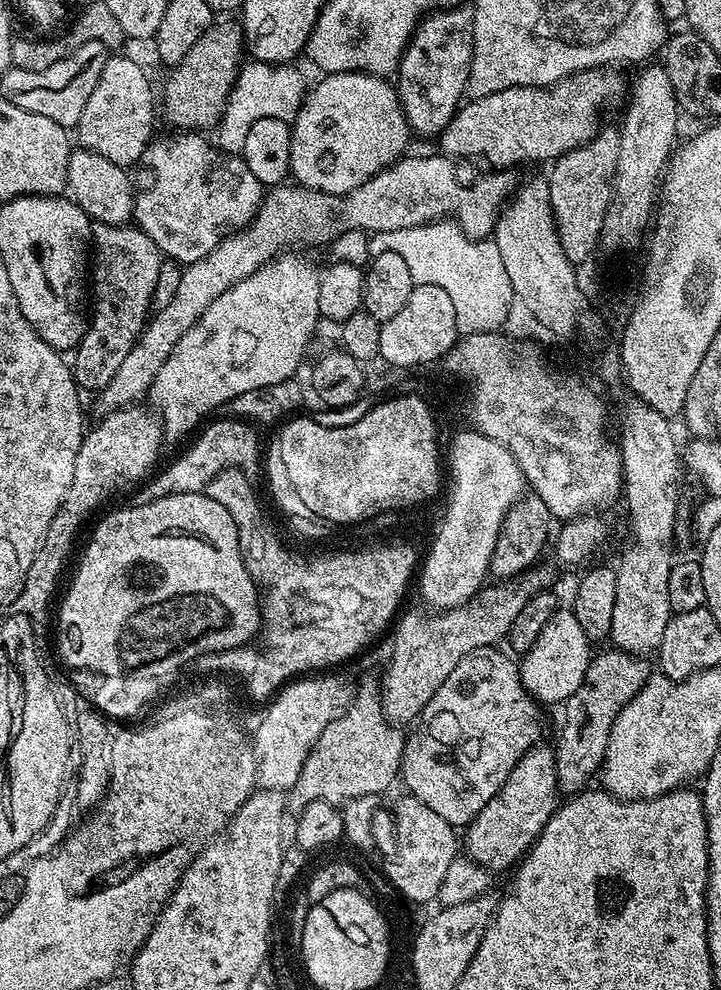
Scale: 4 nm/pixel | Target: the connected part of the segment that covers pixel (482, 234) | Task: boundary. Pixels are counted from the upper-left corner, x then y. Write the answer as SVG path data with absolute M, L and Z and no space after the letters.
M443 154L436 156L412 156L405 155L396 161L391 168L379 172L376 176L370 177L362 186L350 190L344 196L331 196L325 192L316 192L312 188L302 188L292 182L285 182L269 187L264 193L263 200L260 201L260 208L256 212L250 224L245 224L243 228L231 232L229 236L218 242L206 258L198 258L198 262L183 265L183 272L179 279L179 287L175 291L174 298L162 309L154 312L144 326L144 331L136 339L136 345L126 354L126 359L122 366L118 366L118 374L110 378L110 382L98 393L101 413L107 414L116 412L119 408L126 408L135 405L143 395L151 393L152 383L162 370L166 358L182 342L182 334L190 330L206 314L206 306L218 298L218 294L226 294L230 286L242 282L242 278L250 278L254 270L258 270L267 260L272 260L289 250L300 250L303 244L324 244L331 245L346 230L362 230L366 233L374 232L399 232L403 233L404 228L419 229L427 225L435 218L439 212L453 212L456 220L460 223L459 231L473 242L479 242L491 237L496 230L496 218L500 214L500 209L504 207L506 201L515 193L518 187L518 180L511 176L511 171L500 170L497 176L492 176L489 180L480 180L473 188L463 188L456 181L456 168L451 159Z

